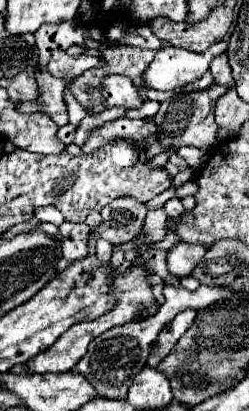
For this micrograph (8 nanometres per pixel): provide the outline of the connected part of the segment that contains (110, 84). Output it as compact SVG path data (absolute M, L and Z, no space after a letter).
M107 76L103 80L103 96L107 106L125 106L125 108L139 108L143 102L139 98L137 88L127 76Z

